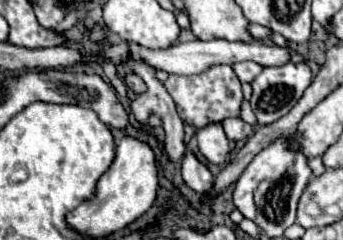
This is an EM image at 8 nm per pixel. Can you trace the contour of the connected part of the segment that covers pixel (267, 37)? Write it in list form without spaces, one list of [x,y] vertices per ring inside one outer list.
[[[252,24],[250,26],[250,34],[254,34],[254,38],[256,40],[262,40],[262,42],[266,42],[266,44],[272,44],[272,30],[270,28],[266,28],[266,26],[260,26],[260,24]]]

